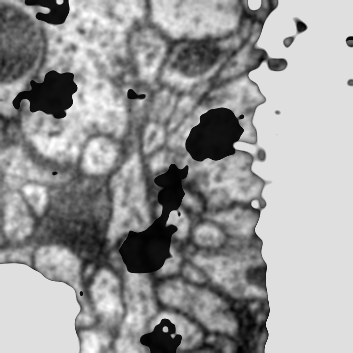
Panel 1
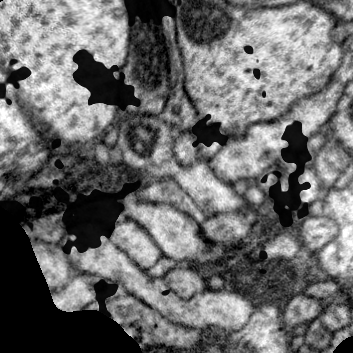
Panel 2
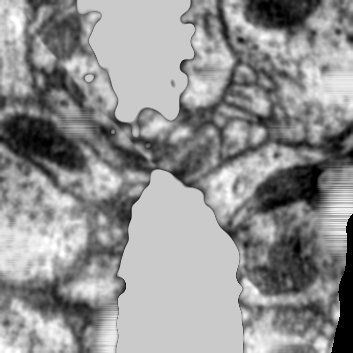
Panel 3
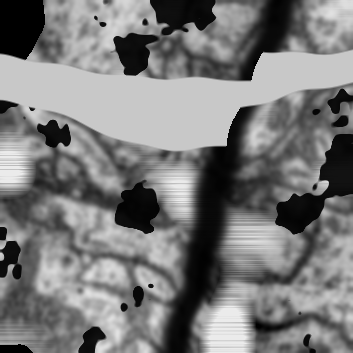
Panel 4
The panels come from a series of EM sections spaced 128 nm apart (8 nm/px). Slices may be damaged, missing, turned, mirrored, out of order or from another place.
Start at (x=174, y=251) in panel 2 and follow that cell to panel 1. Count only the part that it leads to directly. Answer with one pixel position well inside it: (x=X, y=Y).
(x=205, y=306)

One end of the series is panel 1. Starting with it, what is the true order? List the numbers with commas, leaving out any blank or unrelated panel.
1, 2, 3, 4

